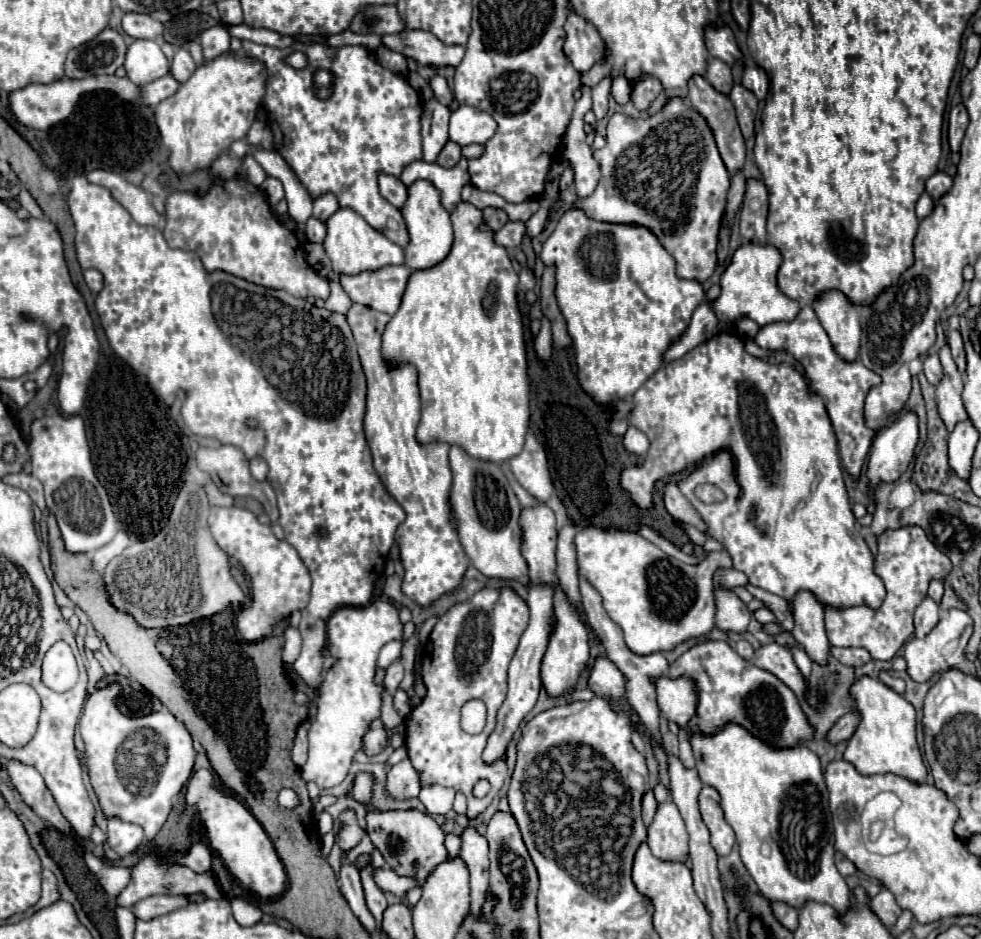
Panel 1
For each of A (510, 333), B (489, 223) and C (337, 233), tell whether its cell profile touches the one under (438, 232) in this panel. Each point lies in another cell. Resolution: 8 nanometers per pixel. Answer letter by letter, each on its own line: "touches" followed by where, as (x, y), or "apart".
A: touches (448, 252)
B: apart
C: touches (404, 256)

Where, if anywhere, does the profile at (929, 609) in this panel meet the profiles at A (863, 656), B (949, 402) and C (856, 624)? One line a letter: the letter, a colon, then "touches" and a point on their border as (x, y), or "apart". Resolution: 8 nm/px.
A: apart
B: apart
C: touches (914, 612)

